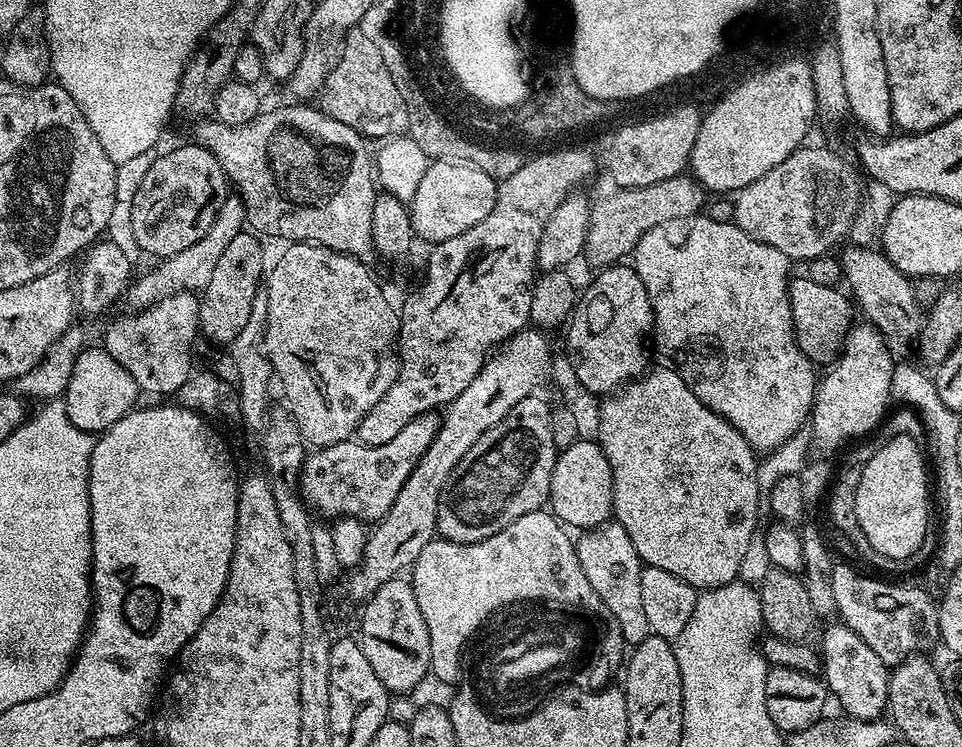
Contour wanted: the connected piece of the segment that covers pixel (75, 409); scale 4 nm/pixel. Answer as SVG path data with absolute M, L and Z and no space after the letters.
M88 346L74 362L74 370L62 399L70 422L74 422L78 430L103 434L110 426L114 426L114 422L137 407L136 396L138 389L134 378L130 378L130 374L126 374L126 370L122 370L122 366L118 366L118 362L114 362L114 358L110 358L103 347Z

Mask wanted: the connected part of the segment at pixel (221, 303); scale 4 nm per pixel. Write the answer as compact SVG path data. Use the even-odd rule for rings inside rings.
M255 231L239 232L226 246L226 251L218 258L210 282L202 290L200 301L200 331L212 344L231 346L234 338L242 334L246 322L250 322L250 306L254 306L254 294L265 279L264 248L261 237ZM260 280L260 281L259 281Z

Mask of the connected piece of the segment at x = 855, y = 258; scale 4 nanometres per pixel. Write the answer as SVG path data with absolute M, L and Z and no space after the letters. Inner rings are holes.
M851 246L844 253L839 253L838 259L844 268L844 280L852 287L850 296L864 312L876 312L870 317L870 323L884 335L889 350L897 357L904 358L908 347L913 347L919 337L922 323L922 308L916 297L916 288L911 279L903 276L895 266L887 260L883 251L872 246Z

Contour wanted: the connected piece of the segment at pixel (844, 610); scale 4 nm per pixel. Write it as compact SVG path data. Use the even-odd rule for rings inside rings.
M837 563L832 569L834 602L839 619L850 626L878 658L889 666L901 664L906 658L927 653L927 648L937 647L937 601L932 600L920 588L907 588L904 584L887 584L884 580L871 580L855 572L848 564Z

